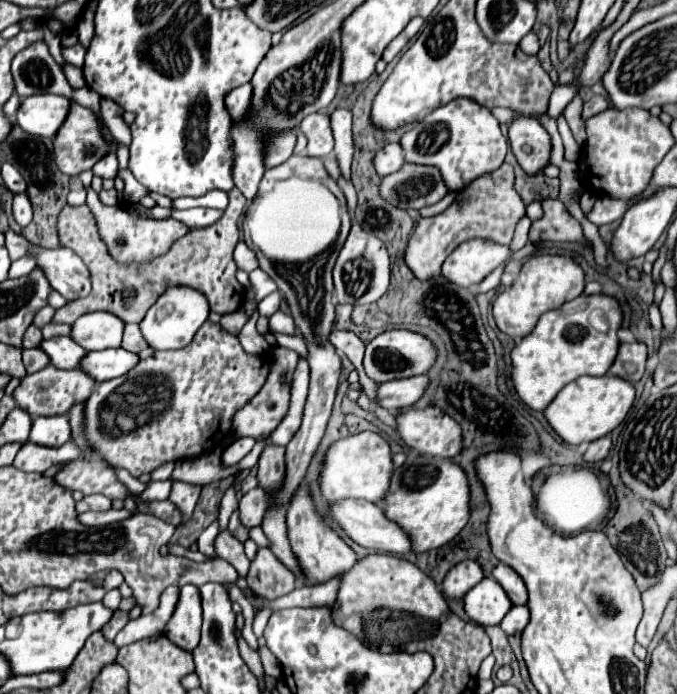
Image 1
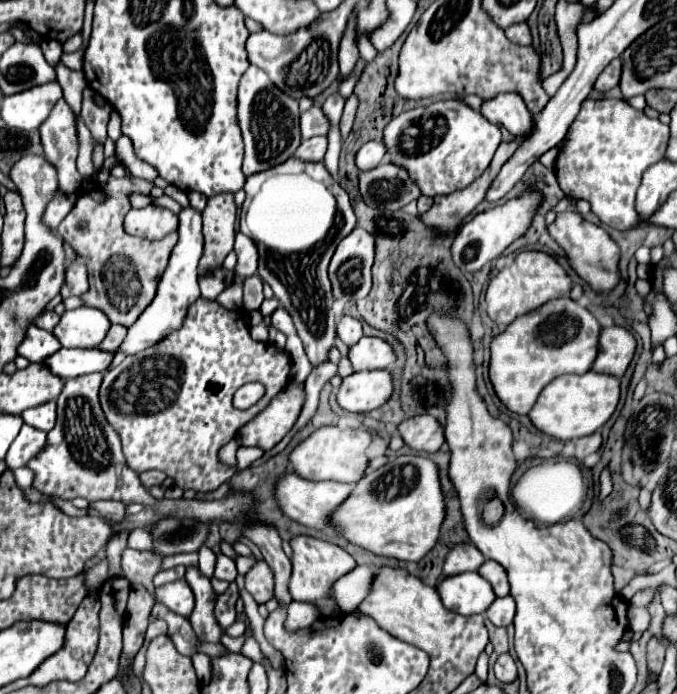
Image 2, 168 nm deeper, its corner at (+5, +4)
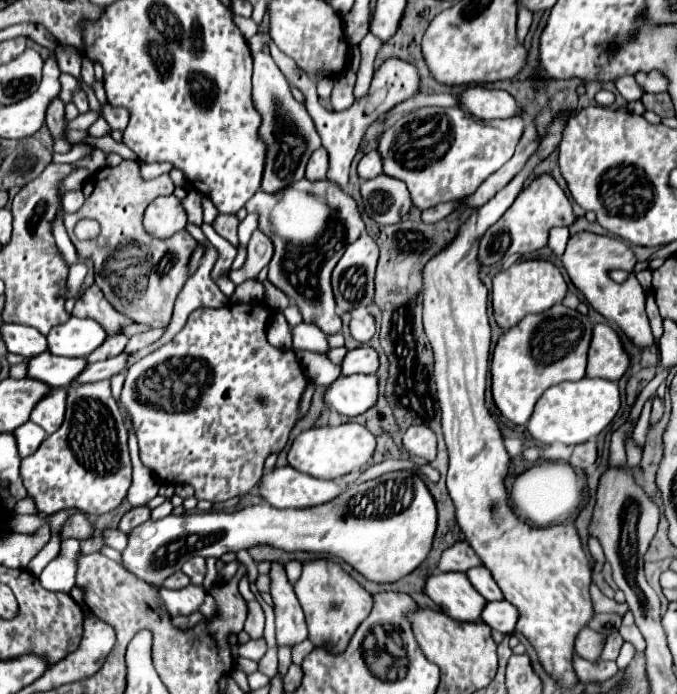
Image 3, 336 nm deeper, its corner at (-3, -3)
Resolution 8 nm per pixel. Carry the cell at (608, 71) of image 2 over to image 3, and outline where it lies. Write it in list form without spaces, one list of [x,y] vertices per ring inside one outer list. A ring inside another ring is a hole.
[[[623,76],[615,82],[617,90],[621,92],[621,96],[627,100],[627,102],[633,102],[633,100],[639,100],[643,96],[643,90],[641,86],[635,82],[633,76]]]

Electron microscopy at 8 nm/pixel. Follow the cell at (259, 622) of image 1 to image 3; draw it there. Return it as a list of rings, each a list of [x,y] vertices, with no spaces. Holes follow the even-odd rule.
[[[325,558],[303,564],[301,578],[295,584],[295,594],[305,612],[309,640],[315,646],[331,650],[331,654],[341,654],[347,648],[351,634],[355,634],[359,624],[367,618],[367,614],[371,614],[373,606],[371,594],[361,588],[361,584],[355,582],[349,574],[345,574],[339,564]]]

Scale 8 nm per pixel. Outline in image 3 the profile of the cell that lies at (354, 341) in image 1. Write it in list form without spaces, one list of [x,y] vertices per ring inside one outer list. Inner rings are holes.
[[[365,316],[363,320],[351,320],[351,334],[359,342],[369,342],[375,334],[375,318]]]

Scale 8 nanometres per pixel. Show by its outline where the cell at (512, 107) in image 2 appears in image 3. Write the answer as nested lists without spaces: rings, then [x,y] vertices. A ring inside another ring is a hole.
[[[473,86],[463,90],[459,96],[459,106],[465,108],[479,120],[509,118],[519,112],[515,98],[505,90],[489,90],[483,86]]]

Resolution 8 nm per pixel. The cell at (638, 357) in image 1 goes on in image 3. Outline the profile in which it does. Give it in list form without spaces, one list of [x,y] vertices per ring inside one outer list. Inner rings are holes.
[[[595,324],[587,356],[587,378],[619,380],[629,368],[629,356],[617,332],[607,324]]]

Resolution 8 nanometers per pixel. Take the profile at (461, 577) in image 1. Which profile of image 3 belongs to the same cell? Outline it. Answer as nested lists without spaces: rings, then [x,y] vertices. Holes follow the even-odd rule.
[[[455,542],[447,550],[443,550],[437,568],[441,572],[467,572],[469,568],[475,568],[479,564],[481,560],[477,558],[477,554],[471,550],[467,542]]]

